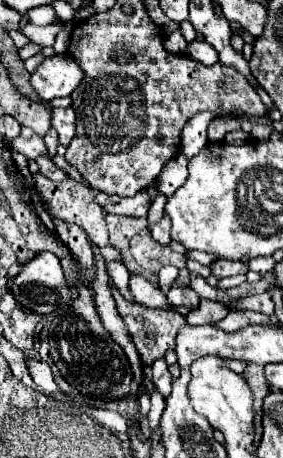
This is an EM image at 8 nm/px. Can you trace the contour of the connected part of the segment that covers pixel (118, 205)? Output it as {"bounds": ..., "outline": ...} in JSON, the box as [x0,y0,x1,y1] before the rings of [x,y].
{"bounds":[96,190,150,218],"outline":[[[142,190],[140,194],[132,196],[132,198],[122,198],[122,196],[108,196],[108,194],[98,194],[96,202],[108,212],[108,214],[116,214],[116,216],[132,216],[132,218],[144,218],[144,214],[148,212],[150,206],[150,198],[146,194],[146,190]]]}

